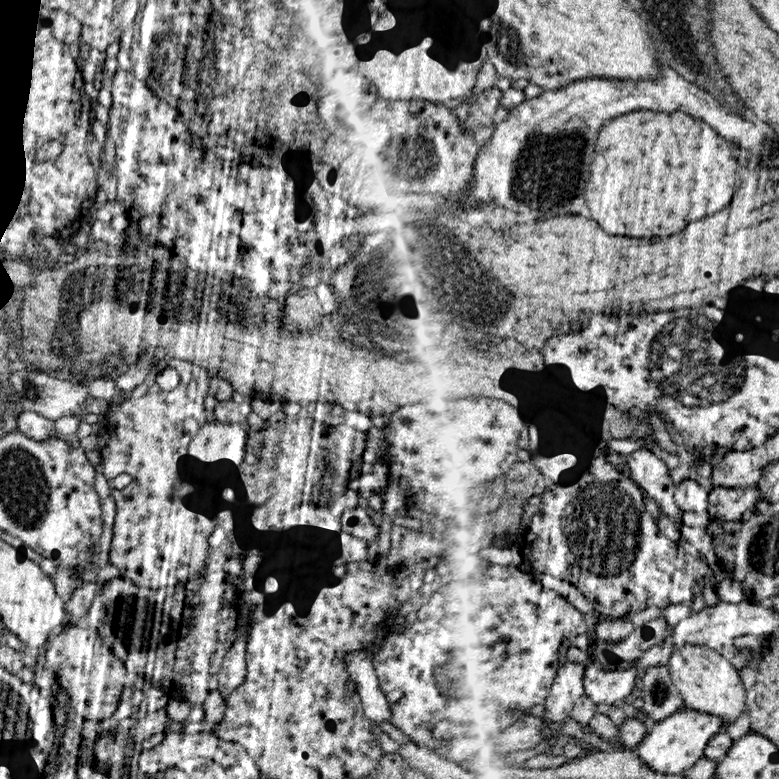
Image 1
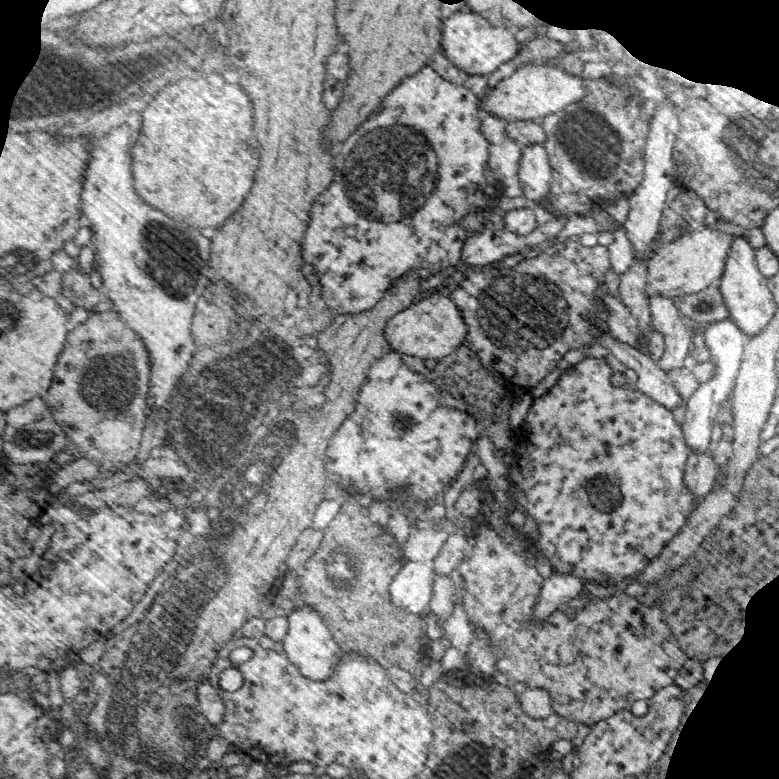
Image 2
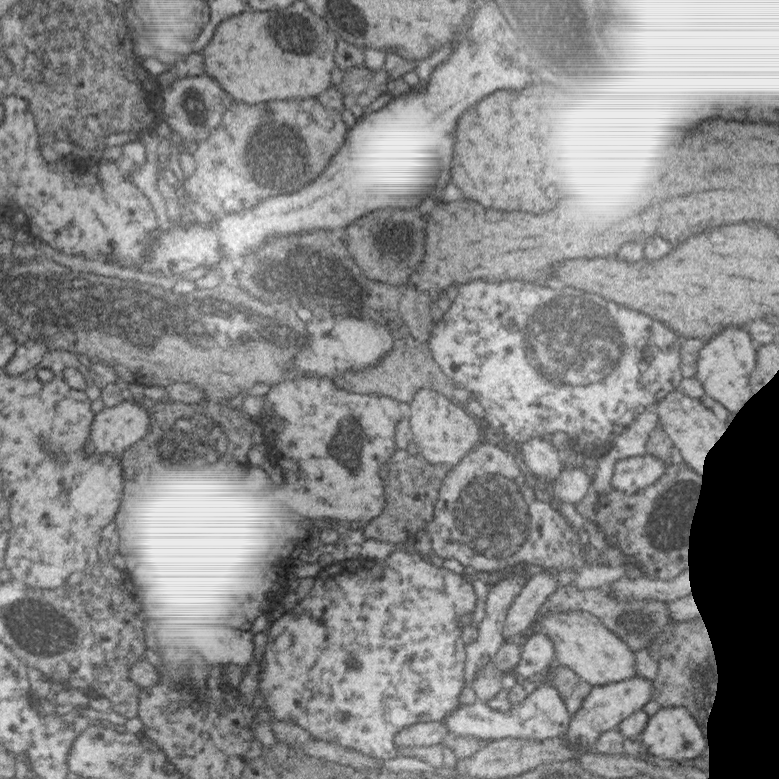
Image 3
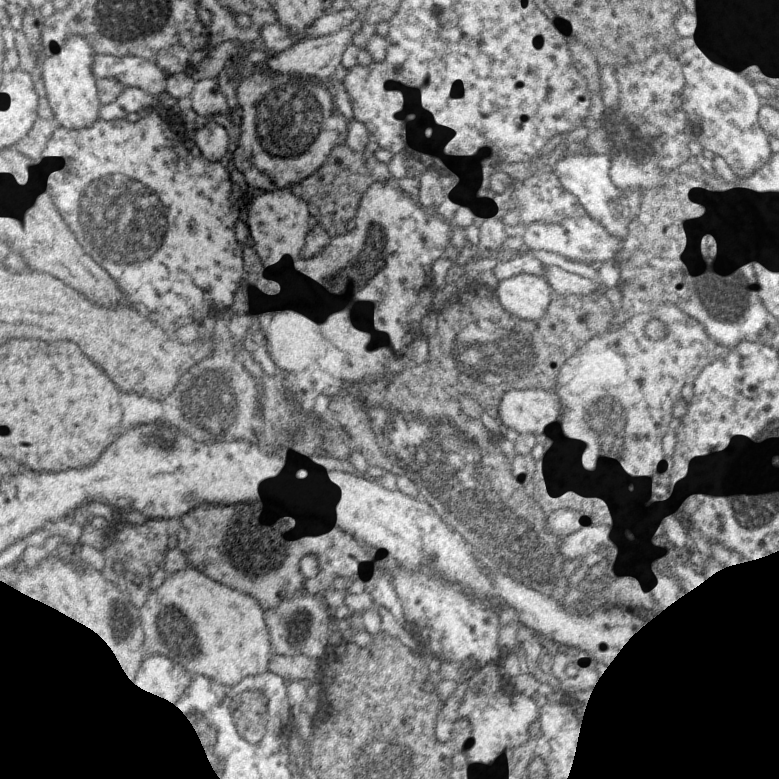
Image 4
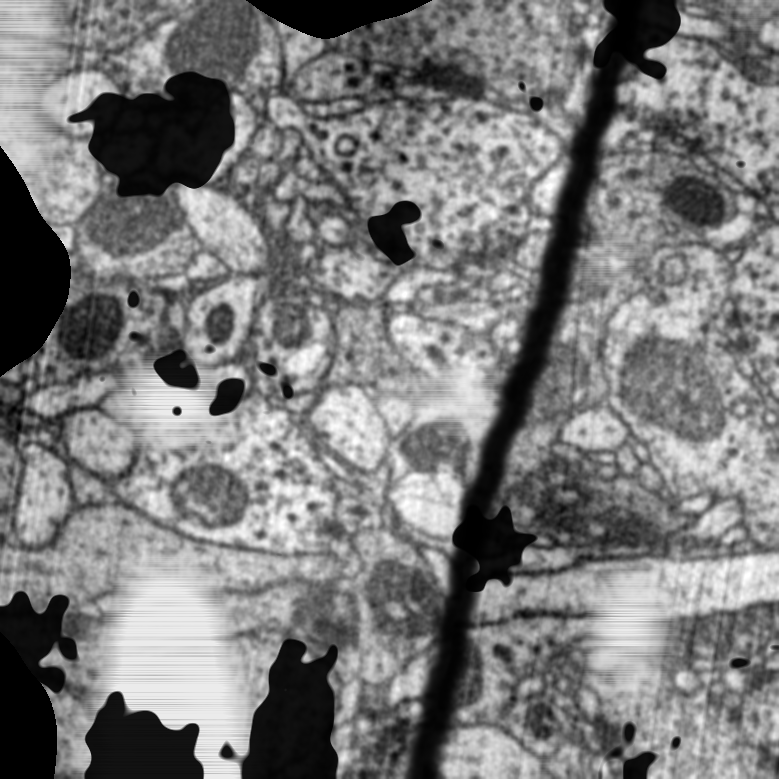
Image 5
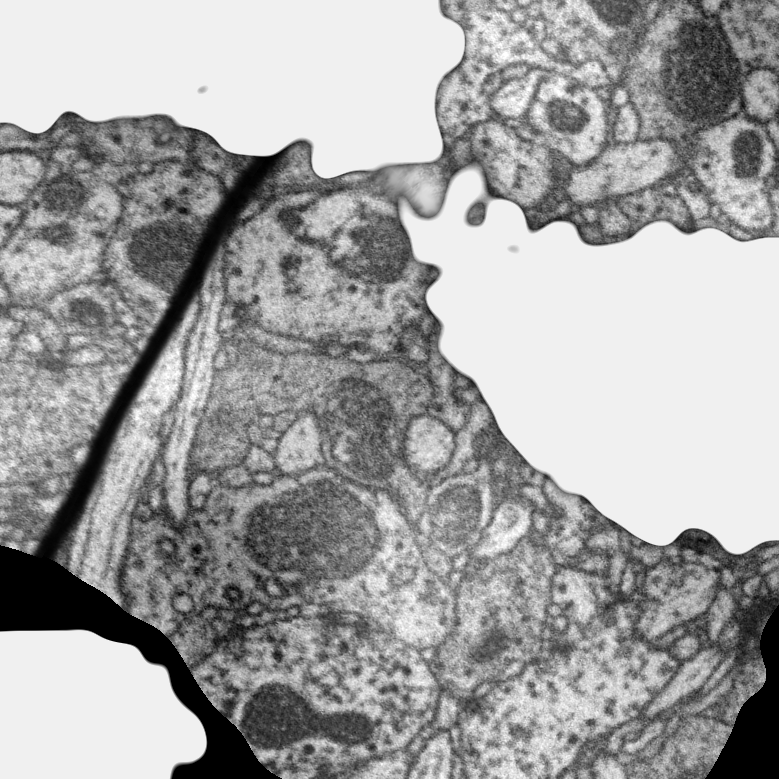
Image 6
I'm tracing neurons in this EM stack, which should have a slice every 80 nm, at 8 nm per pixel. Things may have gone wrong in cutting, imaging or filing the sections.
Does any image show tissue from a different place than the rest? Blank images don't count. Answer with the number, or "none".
none

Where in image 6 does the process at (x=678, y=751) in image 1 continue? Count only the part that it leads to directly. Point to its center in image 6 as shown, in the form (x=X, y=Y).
(x=762, y=93)

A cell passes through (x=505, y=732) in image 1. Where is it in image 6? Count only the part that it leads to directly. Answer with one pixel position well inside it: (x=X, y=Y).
(x=733, y=159)

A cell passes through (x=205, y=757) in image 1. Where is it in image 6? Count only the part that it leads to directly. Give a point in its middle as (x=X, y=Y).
(x=676, y=592)

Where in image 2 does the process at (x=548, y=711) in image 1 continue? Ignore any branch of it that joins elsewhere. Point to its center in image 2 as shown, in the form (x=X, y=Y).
(x=652, y=381)

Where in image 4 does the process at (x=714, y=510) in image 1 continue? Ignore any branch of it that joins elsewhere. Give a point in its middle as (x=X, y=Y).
(x=129, y=70)

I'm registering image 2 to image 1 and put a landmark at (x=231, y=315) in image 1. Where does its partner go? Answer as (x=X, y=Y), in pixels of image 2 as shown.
(x=190, y=600)

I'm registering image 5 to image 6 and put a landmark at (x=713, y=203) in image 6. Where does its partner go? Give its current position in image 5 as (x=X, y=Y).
(x=239, y=157)

